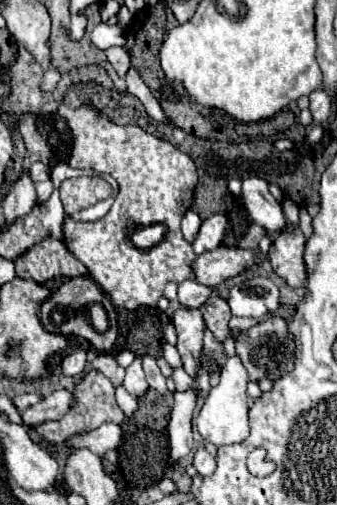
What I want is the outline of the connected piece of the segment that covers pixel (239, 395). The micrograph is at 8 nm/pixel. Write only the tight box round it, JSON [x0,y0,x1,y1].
[197,355,249,445]

